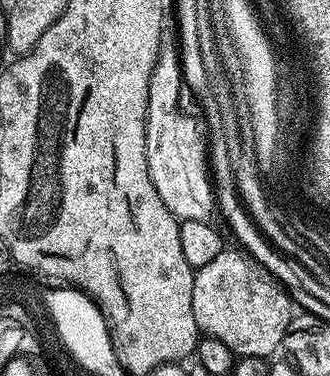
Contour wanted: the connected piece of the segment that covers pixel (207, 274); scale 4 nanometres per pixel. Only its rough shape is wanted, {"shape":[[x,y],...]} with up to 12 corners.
{"shape":[[241,248],[194,274],[199,334],[235,358],[279,352],[285,285]]}

